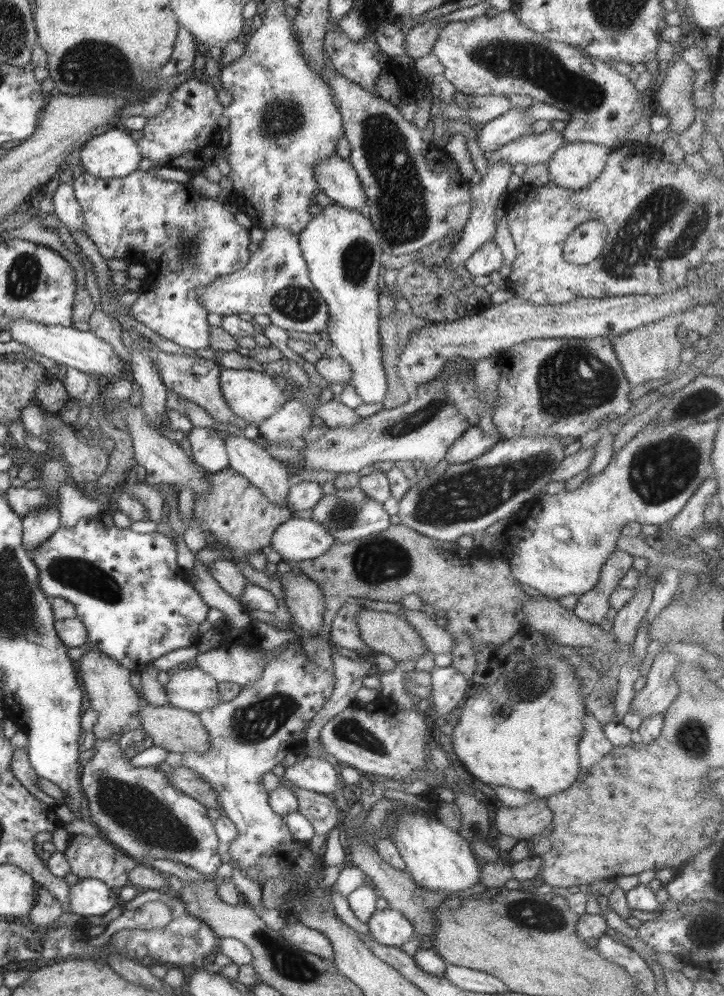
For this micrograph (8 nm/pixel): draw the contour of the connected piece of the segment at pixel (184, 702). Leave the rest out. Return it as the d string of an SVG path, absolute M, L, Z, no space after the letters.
M196 666L173 671L165 691L170 705L196 715L221 703L216 679Z

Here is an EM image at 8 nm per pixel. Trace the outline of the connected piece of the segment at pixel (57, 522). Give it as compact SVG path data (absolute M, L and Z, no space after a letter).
M56 507L34 509L22 518L23 547L28 550L39 547L61 525L60 513Z

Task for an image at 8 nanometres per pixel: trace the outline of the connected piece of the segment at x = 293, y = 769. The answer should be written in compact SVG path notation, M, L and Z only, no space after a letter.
M306 757L304 760L285 768L284 778L296 786L320 794L332 794L340 786L336 767L318 757Z

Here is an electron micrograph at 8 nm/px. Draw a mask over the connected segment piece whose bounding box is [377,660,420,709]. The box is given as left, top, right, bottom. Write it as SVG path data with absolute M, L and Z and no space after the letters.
M413 660L397 662L397 664L398 666L394 670L384 671L384 673L377 672L380 682L382 682L380 694L393 700L401 709L412 709L420 703L413 700L406 691L404 676L408 672L414 672L416 664Z

